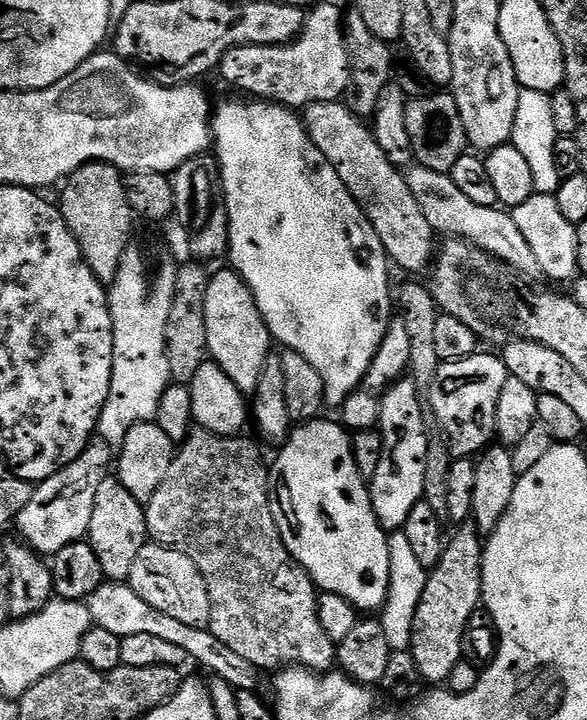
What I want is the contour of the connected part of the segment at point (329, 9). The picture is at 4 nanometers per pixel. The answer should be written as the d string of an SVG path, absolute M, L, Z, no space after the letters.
M320 4L314 8L305 15L304 28L298 39L282 46L242 46L230 50L220 59L218 76L226 83L233 84L240 91L237 93L264 102L282 104L293 110L303 110L314 102L340 100L347 93L348 80L352 77L352 68L348 65L348 44L344 40L342 12L340 16L339 10L332 4Z

